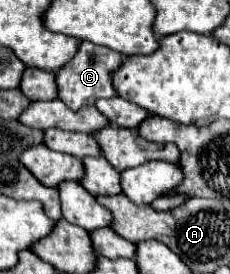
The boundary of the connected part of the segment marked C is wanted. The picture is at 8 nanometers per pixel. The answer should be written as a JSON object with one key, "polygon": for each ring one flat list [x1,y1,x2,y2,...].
{"polygon":[[80,41,78,51,70,63,66,63,62,69,56,71,56,87,58,87,58,99,64,101,70,109,80,109,84,105,94,105,100,97,114,97,114,87,110,73,120,67,122,55,108,49,94,45,90,41]]}

